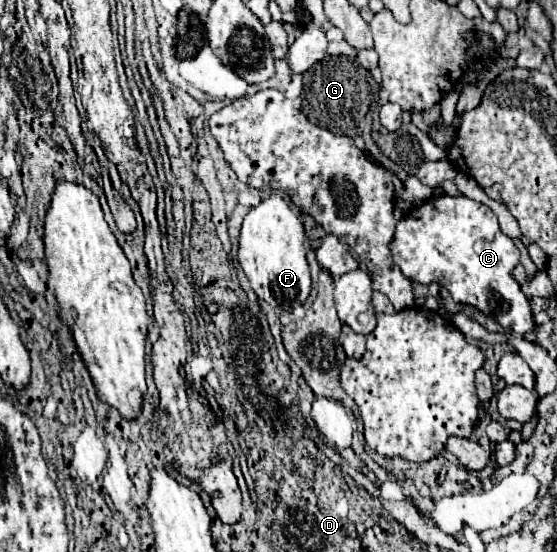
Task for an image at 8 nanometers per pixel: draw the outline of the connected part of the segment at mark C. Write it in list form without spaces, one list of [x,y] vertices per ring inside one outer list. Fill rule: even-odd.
[[[464,195],[426,199],[396,225],[392,259],[408,279],[424,285],[438,281],[450,291],[454,301],[468,303],[492,319],[496,317],[504,329],[520,337],[536,331],[530,301],[510,275],[520,263],[520,251],[500,231],[490,207]]]

